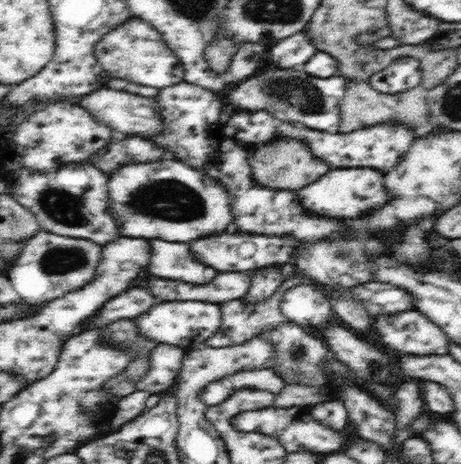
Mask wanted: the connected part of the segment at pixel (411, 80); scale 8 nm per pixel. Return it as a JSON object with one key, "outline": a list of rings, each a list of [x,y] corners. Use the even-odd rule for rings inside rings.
{"outline":[[[399,58],[383,71],[370,76],[368,81],[374,90],[383,94],[398,94],[418,87],[422,75],[418,59]]]}

